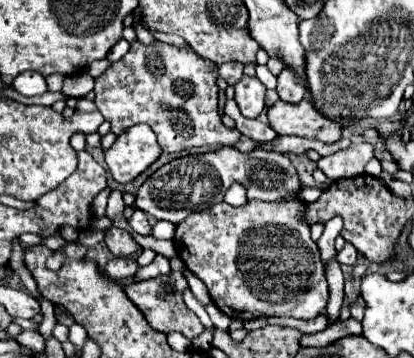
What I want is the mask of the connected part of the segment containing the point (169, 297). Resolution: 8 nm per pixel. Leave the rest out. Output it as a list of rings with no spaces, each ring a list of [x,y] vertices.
[[[169,272],[167,276],[157,276],[145,282],[137,282],[137,284],[129,284],[125,288],[127,298],[143,312],[145,320],[159,332],[169,334],[169,332],[181,332],[185,338],[193,340],[197,338],[205,326],[199,322],[199,318],[195,316],[195,312],[191,312],[185,302],[183,302],[183,288],[187,288],[187,280],[181,272]]]

